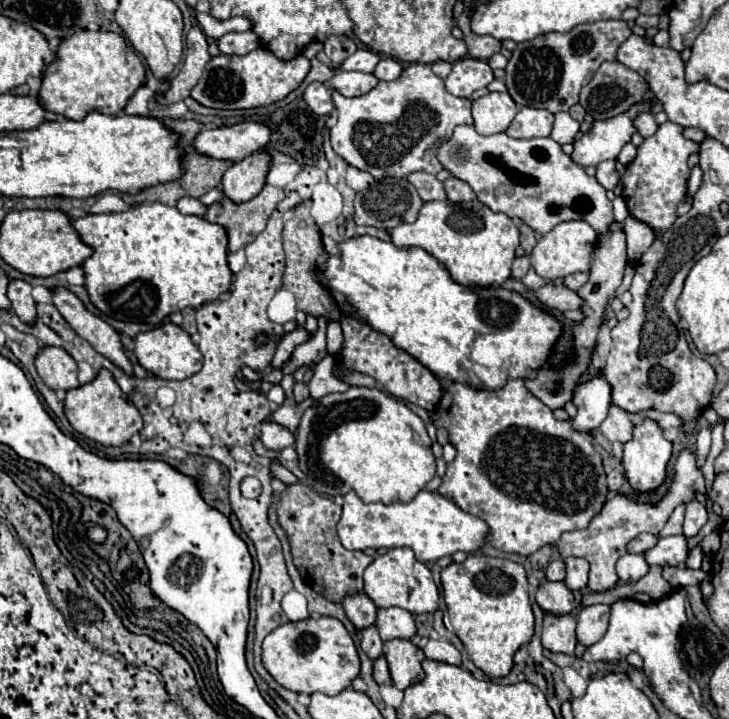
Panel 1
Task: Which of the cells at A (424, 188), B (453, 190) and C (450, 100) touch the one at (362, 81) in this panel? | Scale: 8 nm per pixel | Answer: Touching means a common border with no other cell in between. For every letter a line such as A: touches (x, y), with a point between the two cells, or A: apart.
A: apart
B: apart
C: touches (355, 96)

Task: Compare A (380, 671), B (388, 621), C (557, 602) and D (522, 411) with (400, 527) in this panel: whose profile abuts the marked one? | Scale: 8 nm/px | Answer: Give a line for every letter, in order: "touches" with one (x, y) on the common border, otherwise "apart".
A: apart
B: apart
C: apart
D: touches (467, 512)

